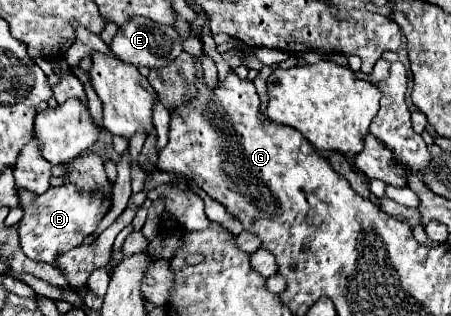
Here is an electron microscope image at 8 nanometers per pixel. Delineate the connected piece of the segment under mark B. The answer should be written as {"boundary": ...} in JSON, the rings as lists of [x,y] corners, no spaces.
{"boundary":[[[65,182],[63,186],[49,188],[43,194],[31,194],[27,190],[19,192],[21,208],[25,212],[19,226],[19,242],[21,250],[27,258],[37,262],[49,262],[55,264],[55,254],[63,254],[83,242],[85,236],[93,234],[97,224],[101,222],[103,214],[103,202],[95,196],[83,196],[75,186]]]}

